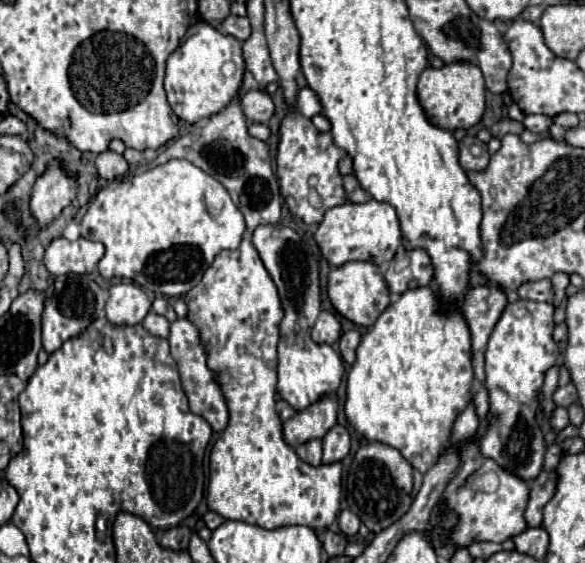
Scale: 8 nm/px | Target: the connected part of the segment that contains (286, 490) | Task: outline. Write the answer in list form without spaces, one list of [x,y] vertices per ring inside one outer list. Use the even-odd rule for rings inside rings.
[[[244,237],[240,247],[234,249],[234,251],[222,251],[220,255],[216,255],[214,263],[206,269],[202,281],[190,291],[186,293],[184,297],[186,305],[188,305],[188,319],[198,327],[200,331],[200,337],[204,341],[204,347],[208,351],[208,367],[214,369],[218,373],[218,381],[222,385],[222,391],[224,391],[224,397],[228,401],[228,411],[230,411],[230,421],[228,421],[228,427],[222,431],[220,439],[214,443],[212,451],[210,451],[210,485],[208,485],[208,507],[216,513],[220,513],[224,519],[228,521],[244,521],[244,523],[250,523],[250,525],[260,525],[264,529],[278,529],[278,527],[284,527],[284,525],[304,525],[304,527],[310,527],[314,531],[320,531],[324,527],[328,527],[328,523],[332,523],[340,511],[340,475],[342,475],[342,465],[340,463],[330,463],[330,465],[320,465],[320,467],[312,467],[304,461],[300,461],[294,453],[294,449],[290,445],[284,443],[282,439],[282,421],[276,413],[276,383],[278,383],[278,373],[276,373],[276,367],[278,367],[278,355],[276,355],[276,345],[278,345],[278,339],[280,339],[280,321],[284,317],[284,309],[280,305],[280,297],[278,297],[278,289],[270,277],[270,273],[266,271],[256,247],[252,245],[252,237]]]

